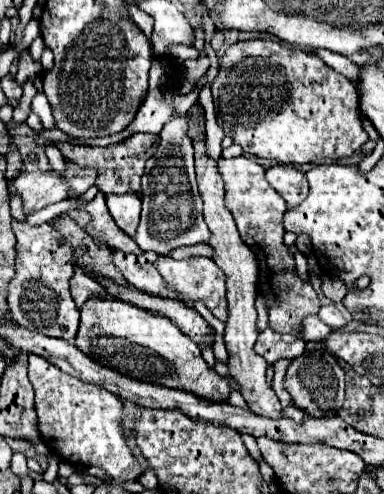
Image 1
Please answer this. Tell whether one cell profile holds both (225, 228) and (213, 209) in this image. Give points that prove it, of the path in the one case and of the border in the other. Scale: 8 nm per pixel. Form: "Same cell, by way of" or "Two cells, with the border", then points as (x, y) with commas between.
Same cell, by way of (224, 228)

